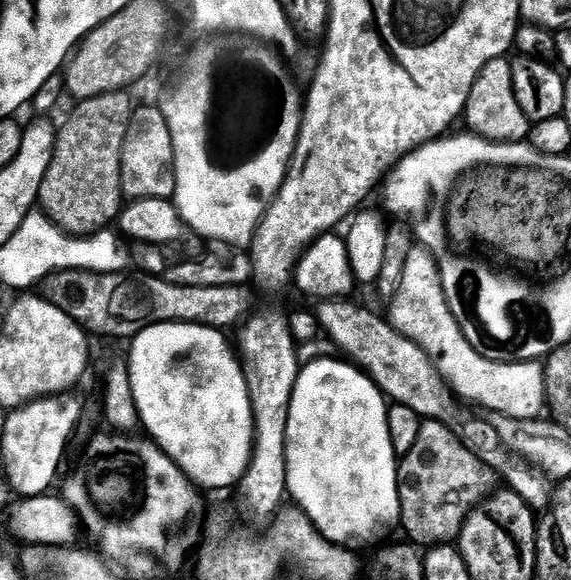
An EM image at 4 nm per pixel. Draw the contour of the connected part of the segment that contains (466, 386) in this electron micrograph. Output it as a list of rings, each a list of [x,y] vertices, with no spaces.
[[[415,246],[410,250],[402,272],[402,285],[397,290],[396,296],[389,302],[388,308],[390,310],[387,312],[387,319],[391,326],[399,334],[417,343],[426,352],[435,369],[460,399],[467,398],[485,407],[486,411],[501,413],[518,422],[538,419],[544,413],[542,412],[545,410],[546,399],[546,369],[544,365],[537,360],[533,362],[499,362],[481,356],[470,344],[459,321],[453,316],[452,310],[448,306],[447,297],[440,284],[438,266],[430,251]]]

